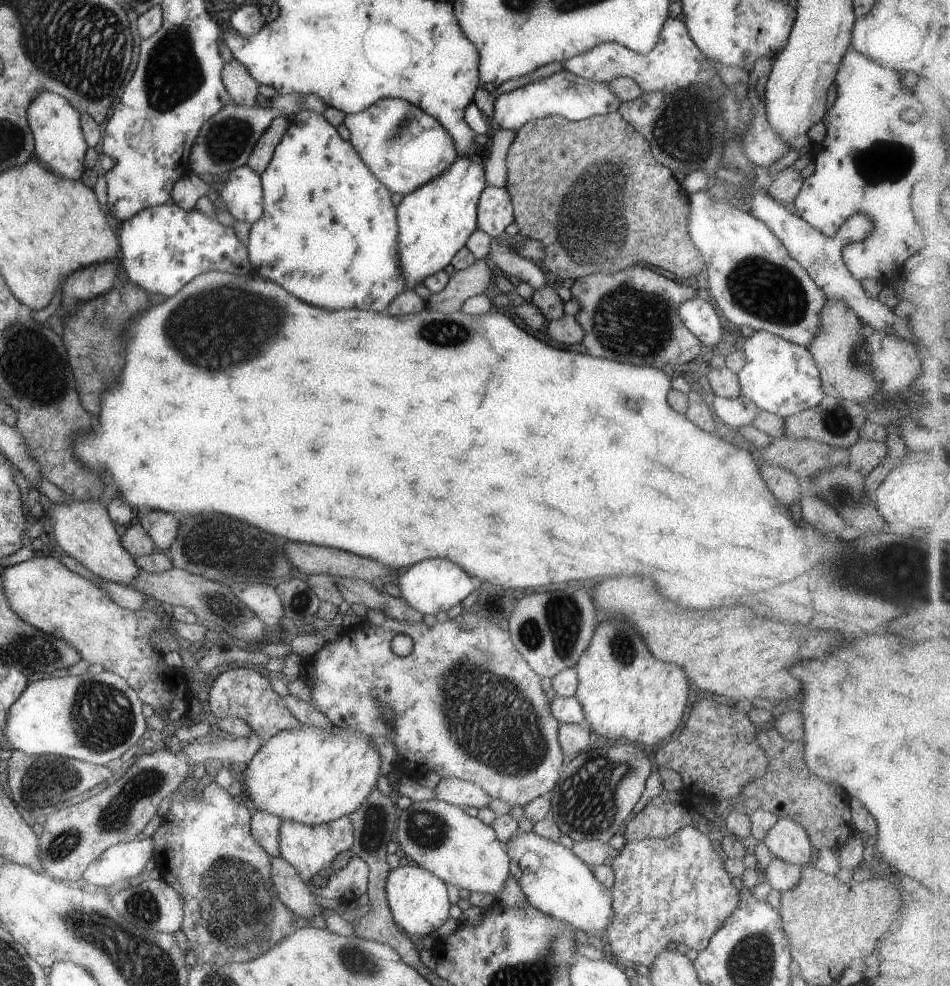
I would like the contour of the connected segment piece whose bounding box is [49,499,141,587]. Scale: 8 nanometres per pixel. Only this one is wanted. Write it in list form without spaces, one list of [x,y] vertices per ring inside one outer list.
[[[98,499],[72,501],[70,504],[52,504],[49,513],[54,521],[55,540],[64,554],[78,560],[104,581],[120,583],[127,587],[137,580],[141,570],[134,562],[134,557],[122,546],[116,531],[115,522],[110,518],[107,508]]]

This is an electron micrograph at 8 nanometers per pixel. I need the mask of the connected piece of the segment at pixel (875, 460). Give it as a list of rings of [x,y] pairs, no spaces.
[[[858,439],[850,448],[851,468],[863,475],[872,472],[889,454],[887,444],[869,439]]]

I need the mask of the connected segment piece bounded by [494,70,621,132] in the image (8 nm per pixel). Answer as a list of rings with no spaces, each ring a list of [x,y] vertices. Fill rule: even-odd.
[[[563,70],[533,84],[499,95],[495,102],[494,120],[502,129],[517,132],[529,120],[560,115],[569,121],[579,121],[594,115],[614,112],[620,103],[621,100],[613,94],[609,84],[583,79],[570,71]]]

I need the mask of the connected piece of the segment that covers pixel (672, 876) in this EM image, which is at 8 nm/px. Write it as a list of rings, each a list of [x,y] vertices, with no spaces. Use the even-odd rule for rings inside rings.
[[[686,825],[662,839],[645,838],[625,843],[619,850],[611,865],[615,874],[611,886],[613,922],[605,930],[610,950],[617,962],[644,964],[650,968],[654,957],[668,946],[668,942],[685,944],[698,953],[708,946],[710,939],[739,903],[738,888],[732,883],[725,862],[712,844],[710,837],[700,832],[695,825]]]

